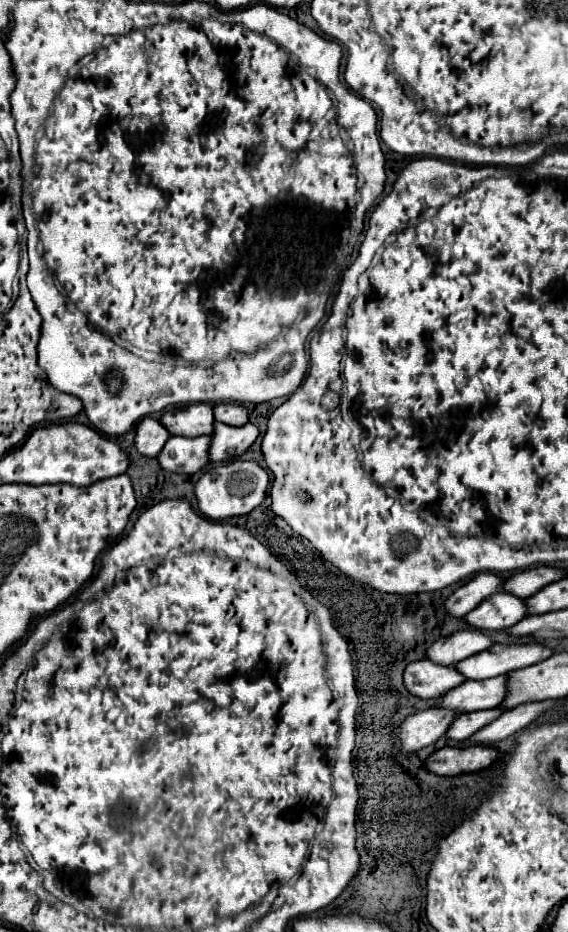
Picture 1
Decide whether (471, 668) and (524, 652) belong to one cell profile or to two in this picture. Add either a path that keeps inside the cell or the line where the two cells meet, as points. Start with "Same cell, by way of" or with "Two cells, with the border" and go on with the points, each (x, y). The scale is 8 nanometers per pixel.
Same cell, by way of (497, 667)

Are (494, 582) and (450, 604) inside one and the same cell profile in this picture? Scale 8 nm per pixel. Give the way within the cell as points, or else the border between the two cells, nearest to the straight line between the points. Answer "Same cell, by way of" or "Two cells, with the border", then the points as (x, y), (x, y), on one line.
Same cell, by way of (475, 593), (453, 608)

